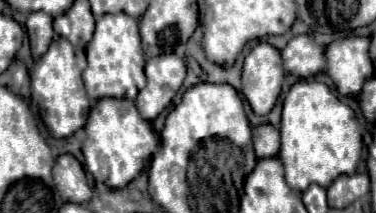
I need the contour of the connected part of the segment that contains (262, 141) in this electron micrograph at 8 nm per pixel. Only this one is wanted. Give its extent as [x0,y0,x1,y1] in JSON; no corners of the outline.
[253,125,279,159]

